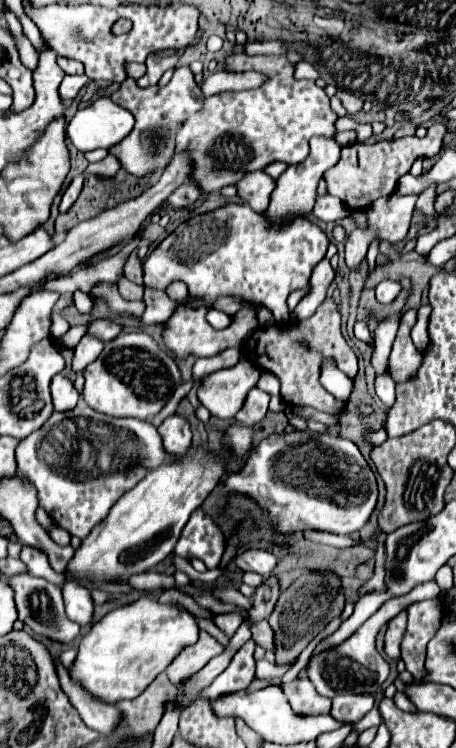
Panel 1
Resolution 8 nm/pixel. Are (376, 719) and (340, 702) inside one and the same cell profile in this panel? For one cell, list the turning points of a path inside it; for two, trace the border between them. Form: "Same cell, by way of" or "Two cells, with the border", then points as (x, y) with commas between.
Two cells, with the border (352, 724), (357, 723), (361, 719), (363, 719), (367, 715), (367, 713), (370, 712), (370, 709), (373, 709), (375, 706)

